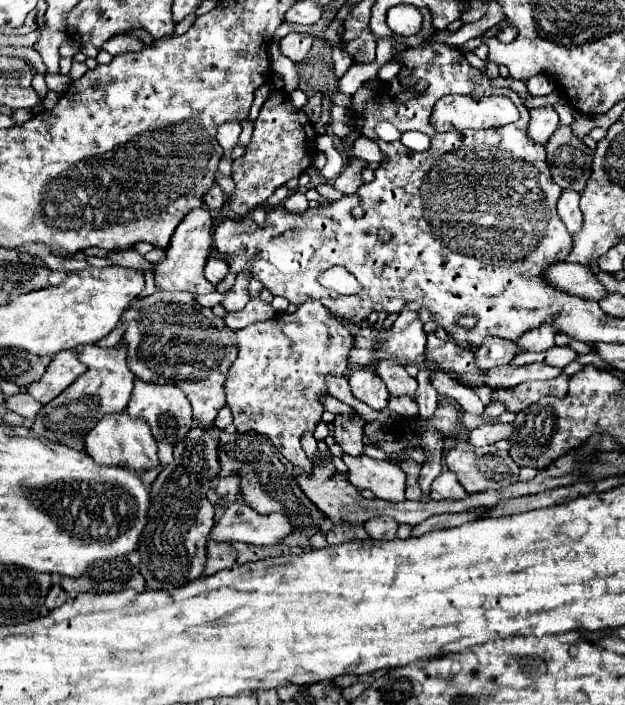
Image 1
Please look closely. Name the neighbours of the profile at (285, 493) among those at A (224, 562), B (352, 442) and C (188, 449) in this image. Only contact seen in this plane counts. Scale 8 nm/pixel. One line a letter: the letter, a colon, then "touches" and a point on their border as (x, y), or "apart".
A: apart
B: apart
C: touches (217, 455)

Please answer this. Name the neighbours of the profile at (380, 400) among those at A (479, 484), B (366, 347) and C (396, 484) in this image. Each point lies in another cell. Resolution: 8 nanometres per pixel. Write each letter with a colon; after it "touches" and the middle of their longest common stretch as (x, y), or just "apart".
A: apart
B: touches (361, 367)
C: apart

